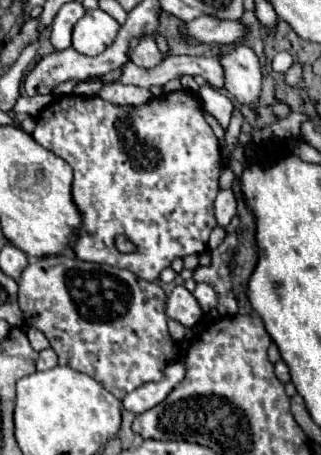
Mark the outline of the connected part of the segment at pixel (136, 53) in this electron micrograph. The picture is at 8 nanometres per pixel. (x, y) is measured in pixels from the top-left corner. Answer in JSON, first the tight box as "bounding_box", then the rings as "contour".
{"bounding_box":[131,38,163,68],"contour":[[[151,38],[141,40],[133,52],[131,52],[131,62],[141,66],[141,68],[151,68],[151,66],[159,66],[159,62],[163,60],[157,44]]]}

